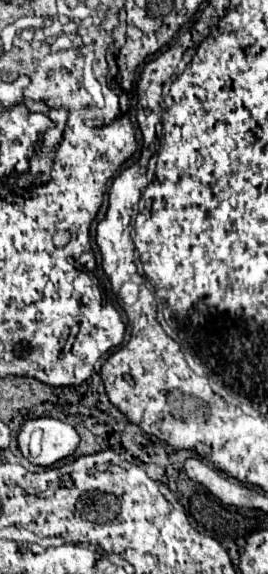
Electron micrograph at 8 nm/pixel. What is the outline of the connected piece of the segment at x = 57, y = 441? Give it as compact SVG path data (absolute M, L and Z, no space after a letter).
M36 418L36 420L24 422L18 432L18 448L26 458L30 458L28 454L30 434L38 428L44 432L44 436L42 436L42 452L38 460L32 460L32 462L38 462L36 466L52 466L54 462L74 454L80 442L80 436L70 424L64 424L54 418Z

